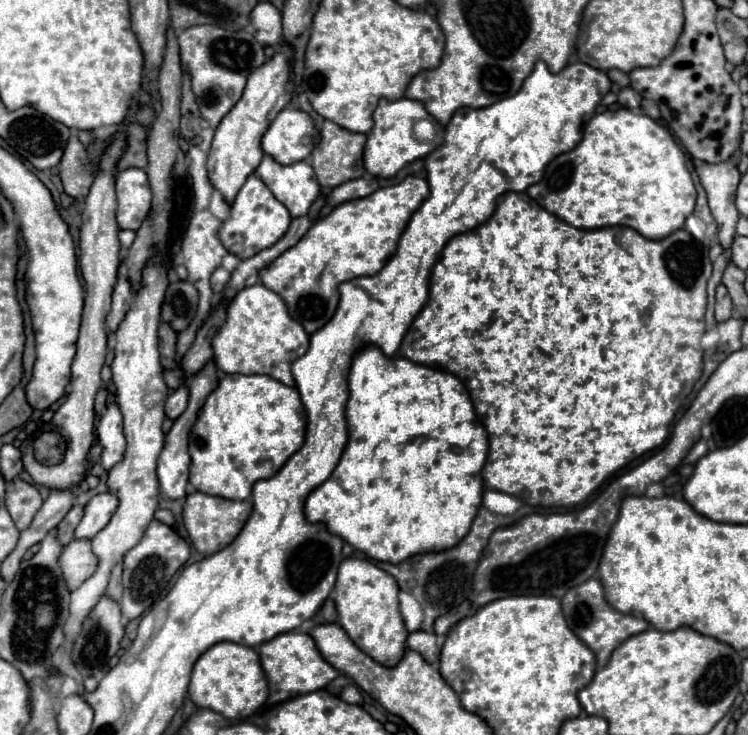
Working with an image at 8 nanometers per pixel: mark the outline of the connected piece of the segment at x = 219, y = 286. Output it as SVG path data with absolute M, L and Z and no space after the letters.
M216 268L216 272L214 272L214 274L212 274L212 278L210 278L212 290L220 294L220 292L226 288L228 280L230 280L230 272L228 272L228 270L224 270L224 268Z

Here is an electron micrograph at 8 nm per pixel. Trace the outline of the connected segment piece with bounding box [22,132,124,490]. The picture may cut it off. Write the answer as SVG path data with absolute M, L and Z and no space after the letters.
M116 132L114 142L108 146L108 152L104 152L104 160L100 160L100 172L96 174L96 180L90 188L90 194L86 198L84 212L82 212L84 224L80 228L80 272L82 272L82 278L86 284L82 328L80 328L80 338L78 338L78 352L72 362L70 392L68 392L66 402L58 408L58 412L52 418L54 430L60 430L60 434L64 434L66 452L64 452L62 462L58 462L54 466L40 464L34 458L32 448L28 448L22 456L24 470L32 476L32 480L50 490L72 490L72 488L80 486L80 482L86 478L88 452L94 442L94 396L96 396L96 390L102 386L100 370L104 366L106 338L108 338L106 316L110 312L110 296L112 296L112 290L116 284L116 274L118 274L118 264L120 264L118 224L114 218L114 212L116 212L114 174L116 172L112 172L116 160L120 158L120 152L124 152L124 140L120 138L120 132Z

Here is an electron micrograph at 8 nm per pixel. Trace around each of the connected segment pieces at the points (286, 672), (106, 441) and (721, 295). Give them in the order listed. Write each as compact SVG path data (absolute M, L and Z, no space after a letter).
M304 632L280 634L280 636L260 644L258 654L260 654L260 662L266 672L270 690L272 690L267 699L269 706L289 699L290 695L296 696L322 690L322 688L326 688L328 682L332 682L338 676L338 670L332 668L332 664L328 664L322 658L322 654L318 652L314 638Z
M116 404L108 406L106 412L102 414L96 428L96 436L98 436L98 444L102 446L100 464L106 470L110 470L124 458L124 450L126 450L126 440L122 432L122 414Z
M720 284L716 288L716 322L726 322L730 318L730 312L732 312L732 300L724 284Z

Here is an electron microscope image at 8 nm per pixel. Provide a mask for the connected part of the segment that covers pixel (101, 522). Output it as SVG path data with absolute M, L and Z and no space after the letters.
M104 492L104 494L96 494L84 510L84 518L76 528L76 538L94 538L112 518L112 514L116 512L120 500L116 494L112 492Z

